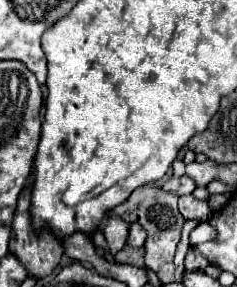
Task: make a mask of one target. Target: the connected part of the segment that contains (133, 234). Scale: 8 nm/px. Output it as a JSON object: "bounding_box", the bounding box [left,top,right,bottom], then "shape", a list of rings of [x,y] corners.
{"bounding_box":[127,223,145,247],"shape":[[[131,223],[129,225],[129,239],[127,239],[127,243],[131,247],[141,247],[145,243],[145,229],[141,225],[137,225],[137,223]]]}

